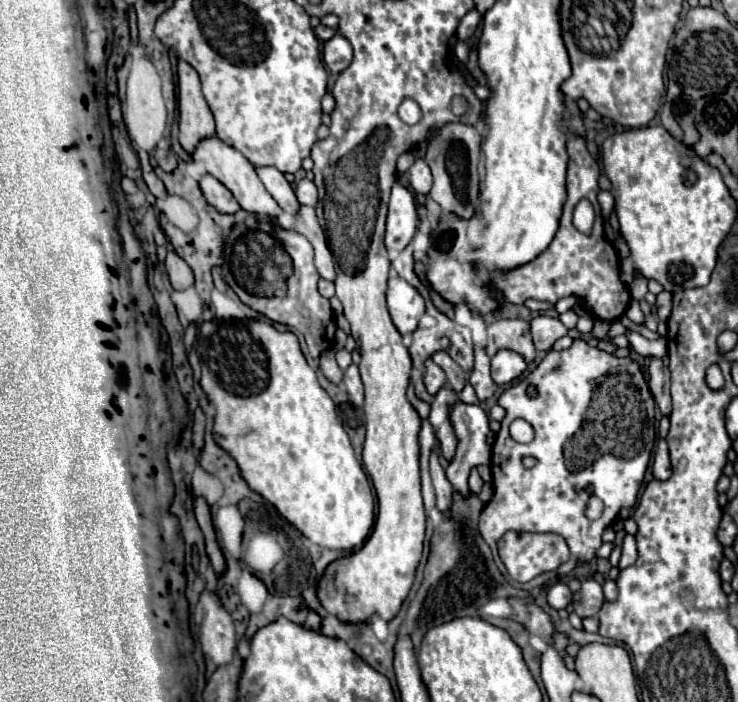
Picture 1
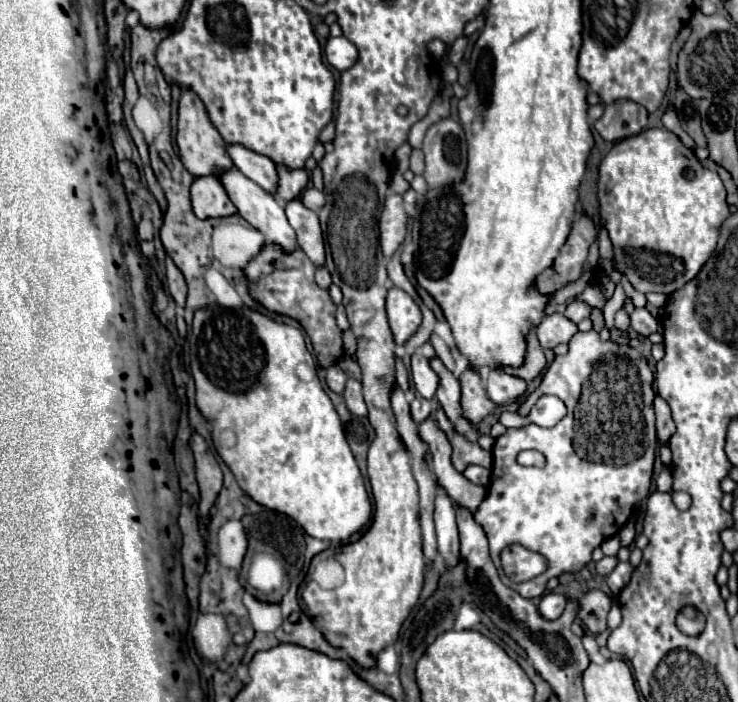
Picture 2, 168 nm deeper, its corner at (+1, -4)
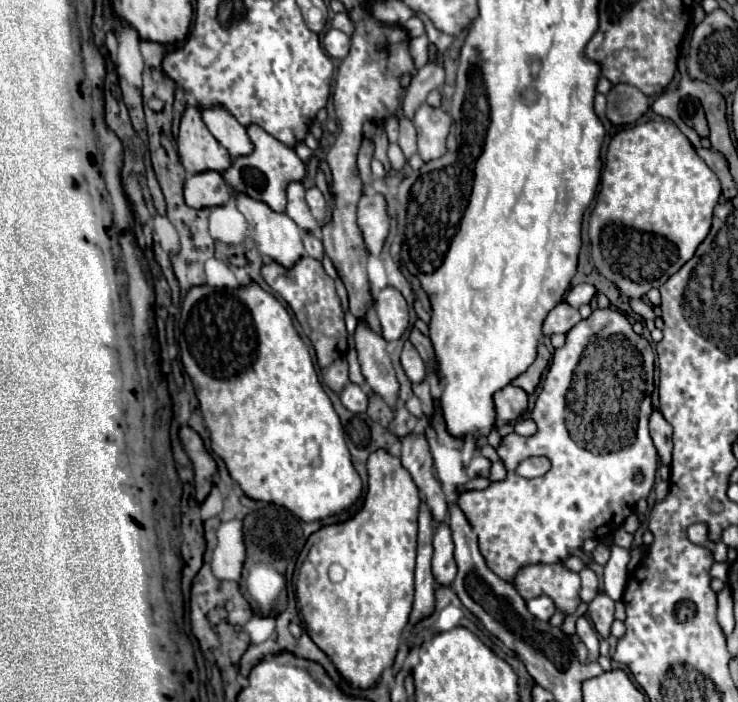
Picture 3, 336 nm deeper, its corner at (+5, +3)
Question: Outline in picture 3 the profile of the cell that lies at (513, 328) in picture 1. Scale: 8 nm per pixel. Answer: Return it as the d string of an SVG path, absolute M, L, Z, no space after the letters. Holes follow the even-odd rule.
M539 344L535 362L533 362L523 374L519 374L511 384L513 384L513 386L519 386L519 388L523 388L527 394L531 394L531 392L535 390L535 386L539 384L539 378L541 378L543 370L547 368L549 358L551 358L551 354L549 354L549 350L545 348L545 344Z

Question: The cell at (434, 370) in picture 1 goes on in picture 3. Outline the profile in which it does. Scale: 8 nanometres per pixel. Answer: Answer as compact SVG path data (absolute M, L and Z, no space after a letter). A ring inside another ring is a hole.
M407 340L405 346L403 346L403 354L401 354L401 366L405 370L405 374L409 376L409 380L413 384L419 384L425 380L427 376L427 370L425 370L425 364L423 360L419 358L419 352L411 346L411 342Z

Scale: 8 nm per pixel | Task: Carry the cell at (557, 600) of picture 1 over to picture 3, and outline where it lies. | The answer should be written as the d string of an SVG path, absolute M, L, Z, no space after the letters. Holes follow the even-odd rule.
M537 596L527 600L527 608L531 610L531 614L539 620L549 620L555 614L555 602L549 596Z

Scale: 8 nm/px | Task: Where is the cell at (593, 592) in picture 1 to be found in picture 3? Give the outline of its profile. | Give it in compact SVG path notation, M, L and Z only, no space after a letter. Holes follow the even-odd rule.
M599 592L595 600L591 600L587 606L587 618L591 620L599 636L607 638L611 622L613 622L613 600L605 592Z

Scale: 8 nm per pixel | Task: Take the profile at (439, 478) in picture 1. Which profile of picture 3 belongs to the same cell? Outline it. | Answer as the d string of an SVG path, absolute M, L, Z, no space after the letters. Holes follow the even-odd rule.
M447 522L435 524L433 534L433 574L437 586L451 586L457 574L457 564L453 558L453 532Z

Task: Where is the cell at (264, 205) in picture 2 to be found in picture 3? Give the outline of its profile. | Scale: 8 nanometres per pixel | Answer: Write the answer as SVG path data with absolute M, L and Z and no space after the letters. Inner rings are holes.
M235 192L233 198L235 198L237 210L243 212L245 218L251 222L257 250L265 258L275 260L275 262L279 262L283 266L293 266L305 254L305 248L303 248L303 232L299 230L299 226L285 212L275 212L263 200L255 200L255 198L247 196L245 192Z

